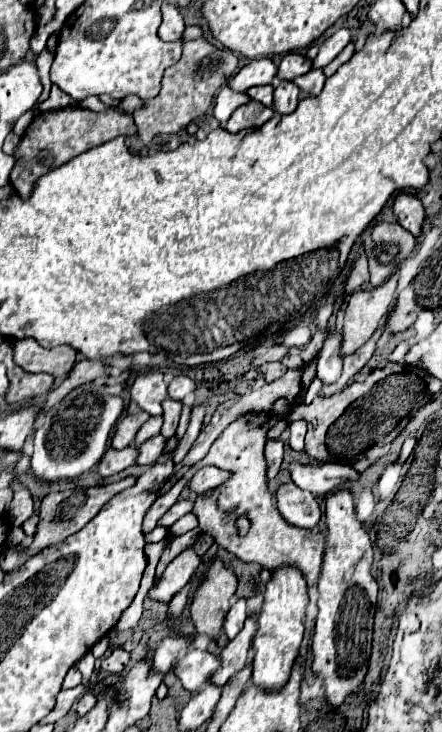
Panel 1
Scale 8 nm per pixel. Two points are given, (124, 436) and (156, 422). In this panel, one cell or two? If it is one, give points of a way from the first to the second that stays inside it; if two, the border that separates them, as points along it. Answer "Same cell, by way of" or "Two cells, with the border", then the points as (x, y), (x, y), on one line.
Two cells, with the border (133, 445), (134, 438), (136, 437), (138, 430), (141, 428), (141, 425), (143, 423), (146, 423), (151, 417)

